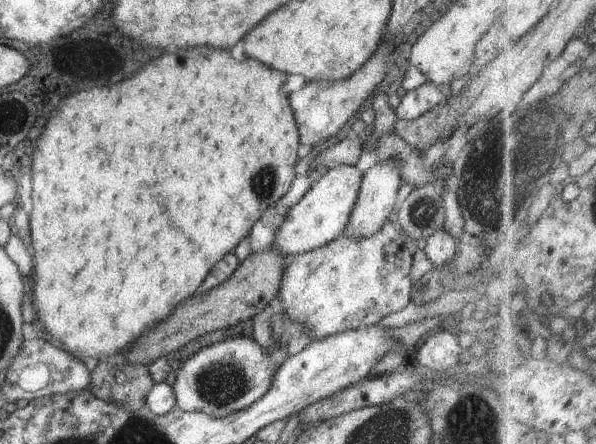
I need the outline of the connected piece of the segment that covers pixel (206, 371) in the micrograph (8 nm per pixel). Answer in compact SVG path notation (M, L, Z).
M245 335L227 338L221 342L203 347L190 356L182 364L182 368L177 370L177 379L171 386L176 397L175 406L184 412L198 411L218 418L231 415L234 411L248 408L248 406L269 391L277 368L289 356L290 353L287 352L287 345L281 345L276 341L272 347L267 349L260 346L255 337L249 338Z

